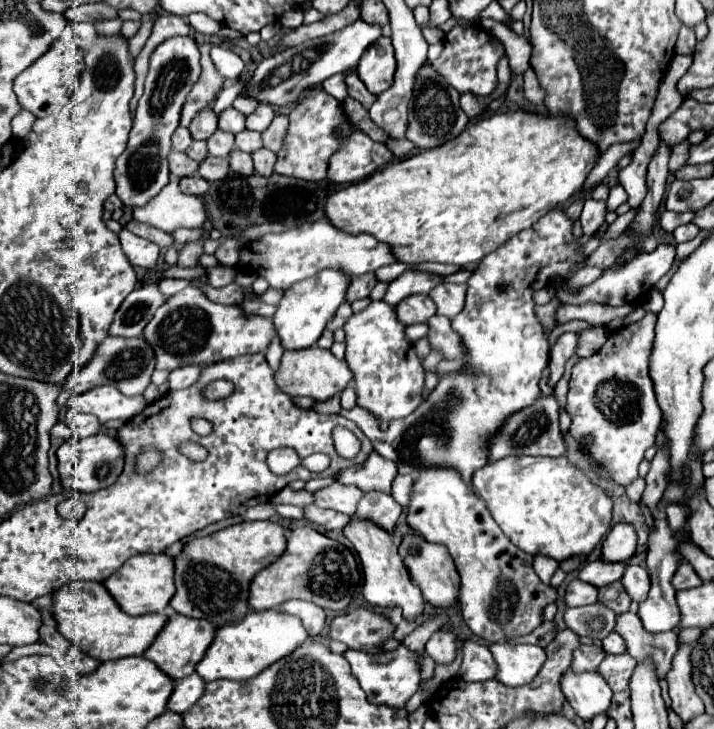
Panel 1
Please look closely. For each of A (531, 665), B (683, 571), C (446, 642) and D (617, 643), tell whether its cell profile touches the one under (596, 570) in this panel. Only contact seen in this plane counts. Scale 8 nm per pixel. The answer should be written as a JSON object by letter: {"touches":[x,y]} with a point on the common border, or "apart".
{"A":"apart","B":"apart","C":"apart","D":"apart"}

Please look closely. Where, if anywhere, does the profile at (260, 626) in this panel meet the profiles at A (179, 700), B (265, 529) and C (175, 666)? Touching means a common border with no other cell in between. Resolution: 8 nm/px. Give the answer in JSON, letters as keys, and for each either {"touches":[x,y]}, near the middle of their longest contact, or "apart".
{"A":{"touches":[200,677]},"B":{"touches":[234,620]},"C":{"touches":[206,650]}}

